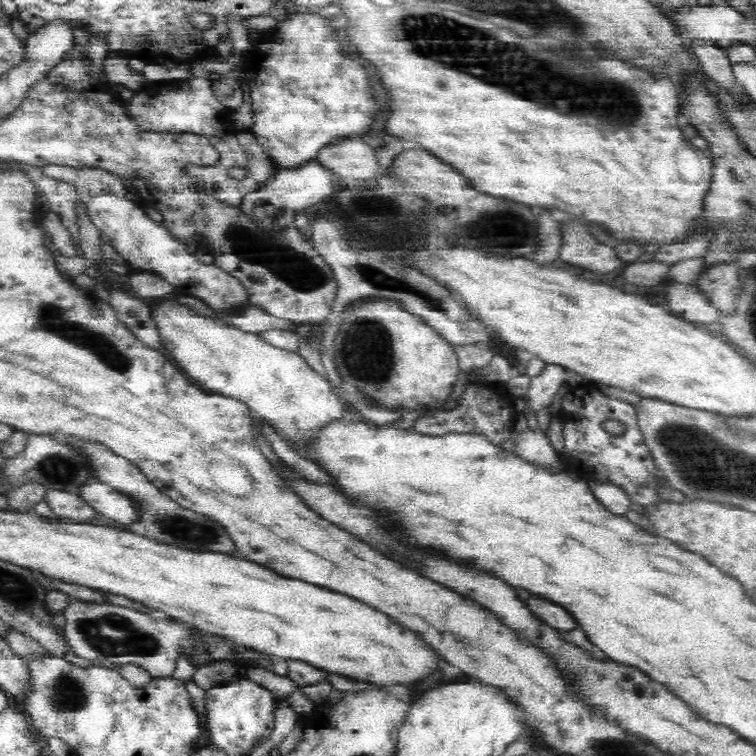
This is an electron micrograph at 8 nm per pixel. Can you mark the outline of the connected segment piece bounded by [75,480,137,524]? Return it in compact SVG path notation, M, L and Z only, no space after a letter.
M90 480L81 485L75 496L78 496L87 506L95 510L96 516L111 518L116 522L135 523L135 505L126 496L118 495L112 488L96 480Z

